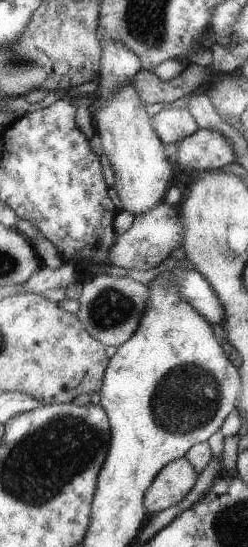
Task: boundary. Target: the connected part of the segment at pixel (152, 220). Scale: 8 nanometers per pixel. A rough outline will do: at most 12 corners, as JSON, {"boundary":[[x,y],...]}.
{"boundary":[[166,202],[134,216],[109,256],[127,270],[156,269],[183,240]]}

